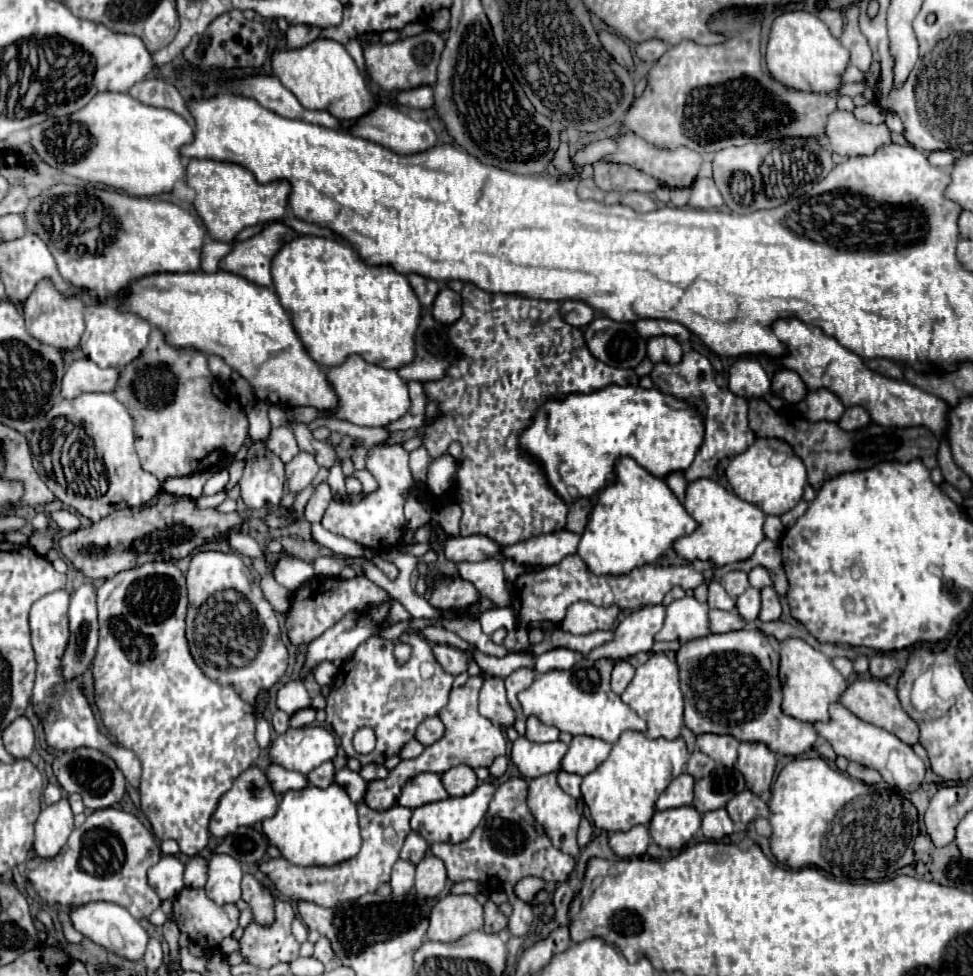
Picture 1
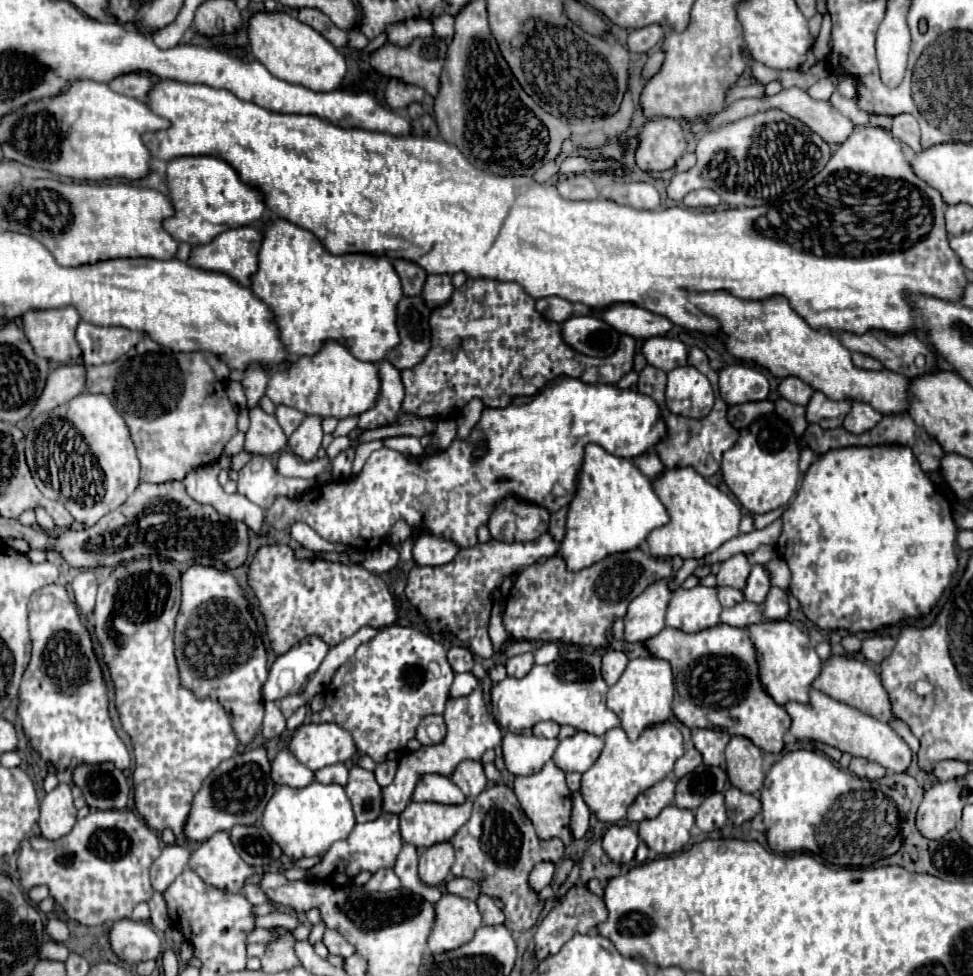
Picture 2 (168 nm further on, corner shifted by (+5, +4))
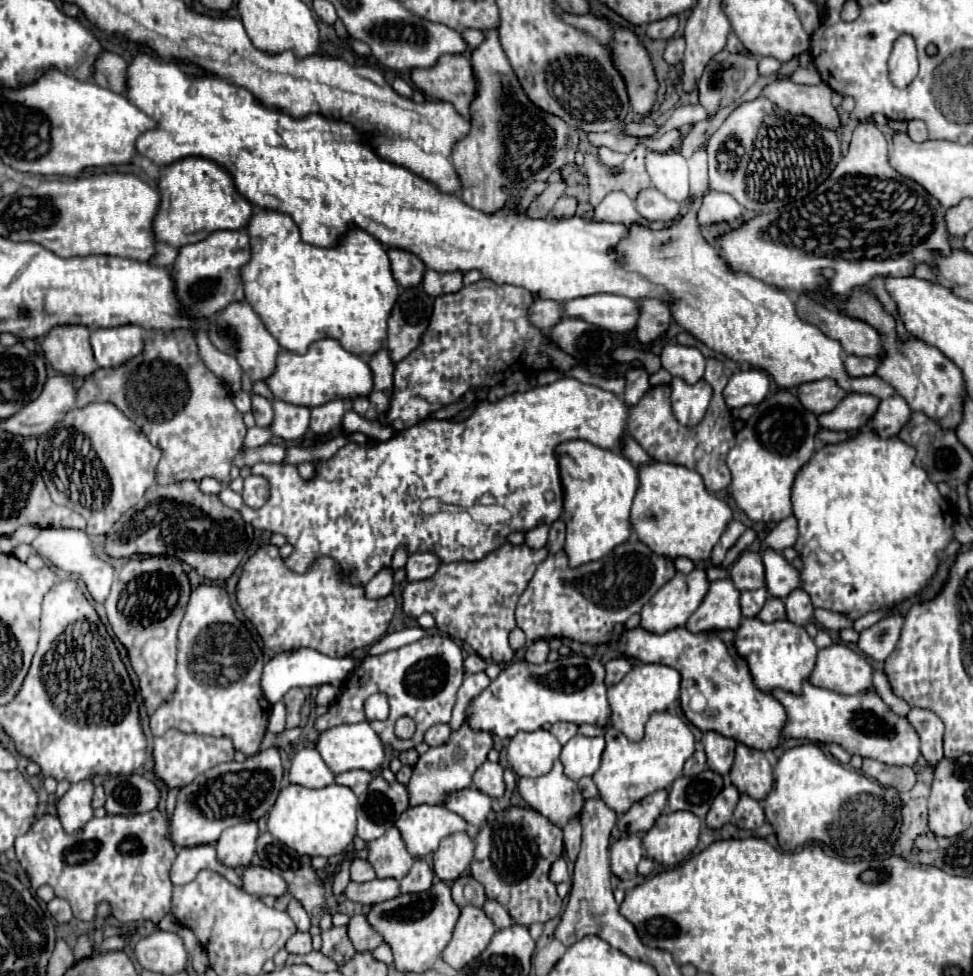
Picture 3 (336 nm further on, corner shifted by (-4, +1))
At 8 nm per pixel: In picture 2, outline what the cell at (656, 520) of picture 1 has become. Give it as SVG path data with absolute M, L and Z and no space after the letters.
M588 444L576 480L576 496L568 504L566 536L560 542L556 556L564 558L566 568L576 572L600 562L604 556L634 550L646 540L650 530L664 526L666 522L668 512L664 504L652 490L652 482L634 466L634 462L612 456L598 444Z

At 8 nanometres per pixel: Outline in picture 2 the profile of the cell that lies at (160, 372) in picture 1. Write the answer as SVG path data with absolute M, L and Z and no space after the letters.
M144 336L136 348L112 364L86 366L88 384L84 392L102 392L106 394L116 408L120 408L130 436L138 448L138 458L142 464L140 480L142 482L168 482L184 480L184 476L204 464L218 462L228 440L238 432L236 416L238 410L230 404L224 384L216 380L212 368L206 362L202 352L170 352L156 344L152 338Z

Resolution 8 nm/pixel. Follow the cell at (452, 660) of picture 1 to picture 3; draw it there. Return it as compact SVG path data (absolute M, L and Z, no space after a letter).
M467 655L467 659L463 661L463 667L465 667L465 673L467 675L473 675L473 673L479 673L479 671L485 671L487 663L479 657L479 655Z

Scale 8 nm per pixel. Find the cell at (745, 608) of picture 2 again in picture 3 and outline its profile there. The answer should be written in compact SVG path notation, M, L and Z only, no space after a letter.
M769 597L763 605L763 609L757 613L757 619L761 619L763 623L771 623L777 619L785 619L785 605L783 599L777 597Z

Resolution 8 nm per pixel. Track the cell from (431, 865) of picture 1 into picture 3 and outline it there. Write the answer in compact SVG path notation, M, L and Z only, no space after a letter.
M467 833L449 835L433 853L433 871L441 881L453 883L469 869L471 859L473 859L471 835Z

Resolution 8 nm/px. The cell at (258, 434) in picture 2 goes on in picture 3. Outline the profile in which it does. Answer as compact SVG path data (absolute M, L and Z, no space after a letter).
M253 395L253 415L255 415L255 421L259 427L269 427L273 423L273 407L271 403L261 397L261 395Z

